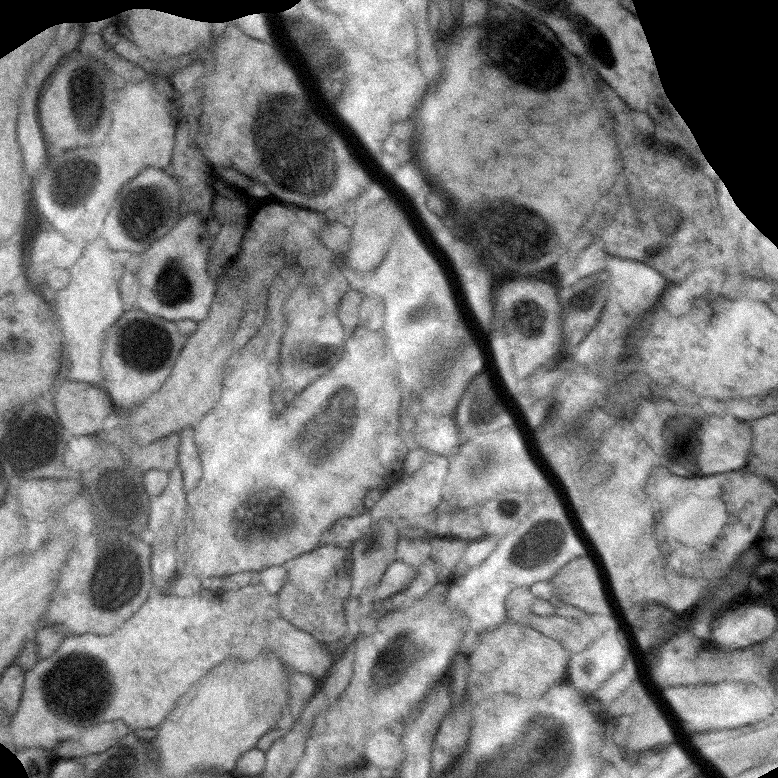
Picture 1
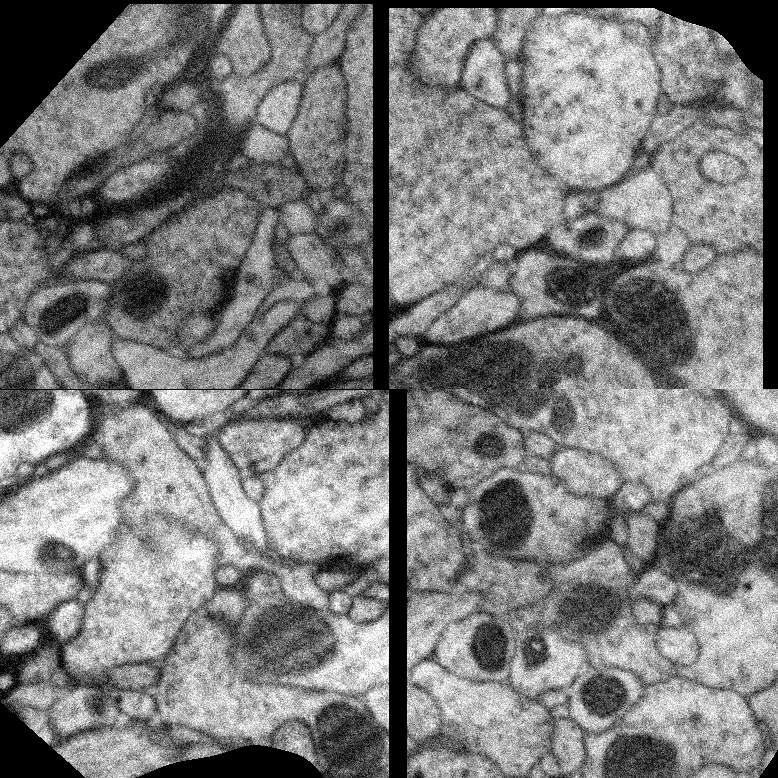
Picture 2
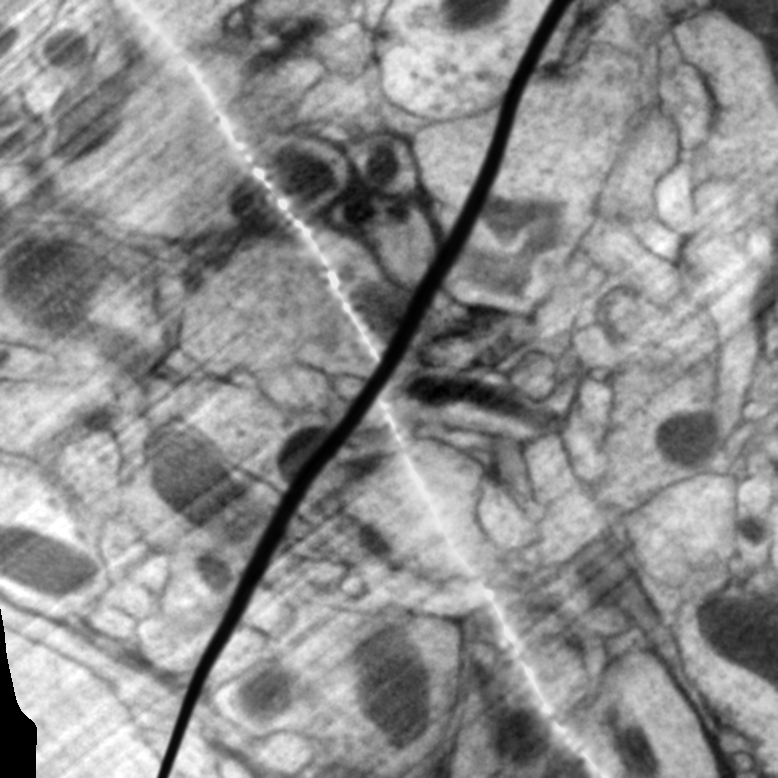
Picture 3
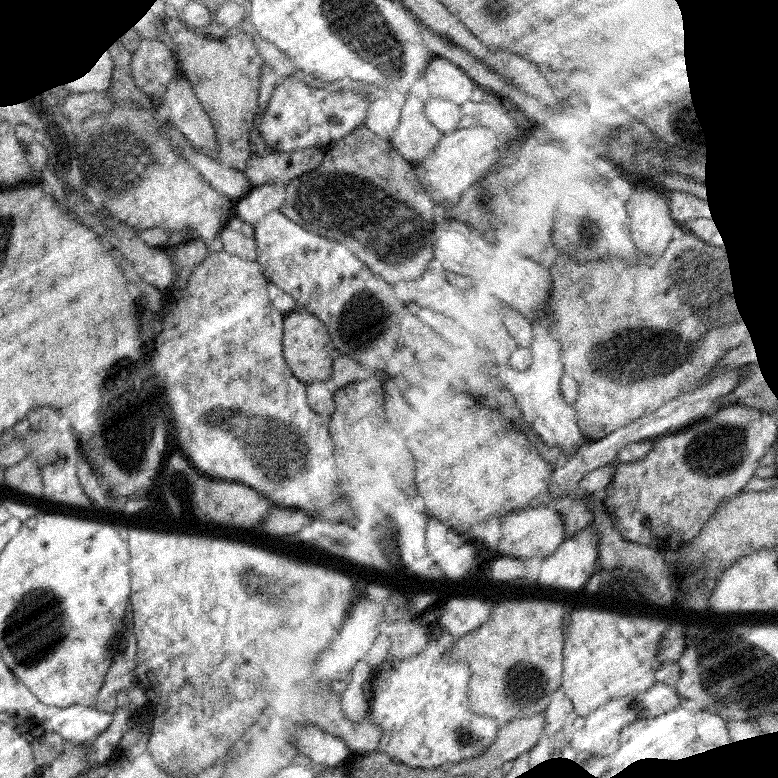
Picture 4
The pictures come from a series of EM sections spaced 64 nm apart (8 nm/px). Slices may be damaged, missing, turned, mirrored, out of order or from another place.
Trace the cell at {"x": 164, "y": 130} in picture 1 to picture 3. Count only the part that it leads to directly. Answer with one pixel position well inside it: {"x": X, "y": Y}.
{"x": 25, "y": 530}

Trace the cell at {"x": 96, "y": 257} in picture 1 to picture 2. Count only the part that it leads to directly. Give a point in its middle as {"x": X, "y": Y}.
{"x": 492, "y": 718}

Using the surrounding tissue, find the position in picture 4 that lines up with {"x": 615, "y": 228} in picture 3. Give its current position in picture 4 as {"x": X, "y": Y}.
{"x": 304, "y": 717}

